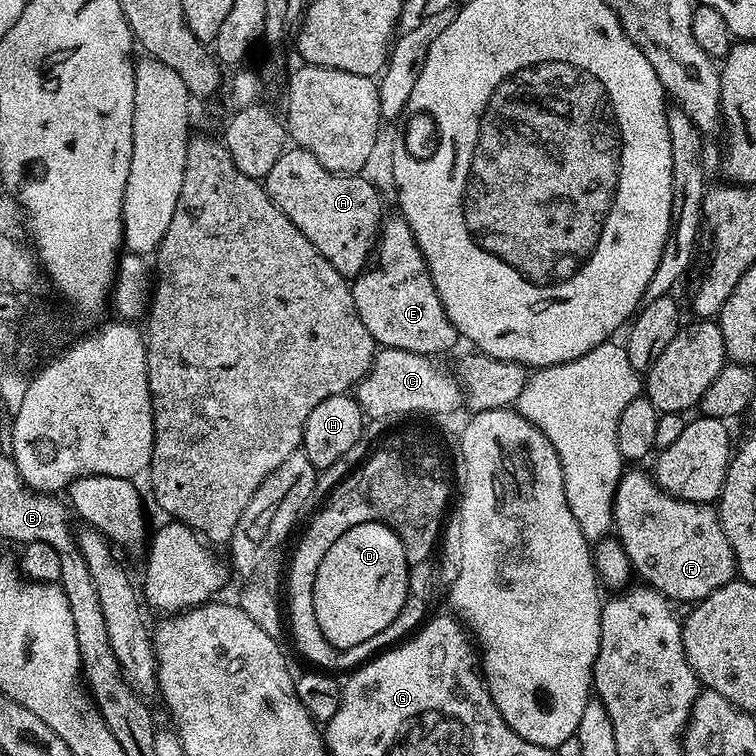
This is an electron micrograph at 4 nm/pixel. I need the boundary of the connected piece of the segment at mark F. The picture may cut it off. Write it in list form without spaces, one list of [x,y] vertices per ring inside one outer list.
[[[625,471],[616,487],[616,497],[612,507],[614,536],[626,550],[632,571],[641,576],[643,583],[656,588],[673,602],[705,600],[714,590],[726,586],[737,579],[734,550],[722,530],[719,511],[712,504],[695,504],[679,500],[664,492],[656,485],[655,479],[644,472]]]

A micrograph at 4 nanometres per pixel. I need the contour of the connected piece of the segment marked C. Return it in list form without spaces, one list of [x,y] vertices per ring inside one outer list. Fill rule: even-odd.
[[[380,348],[370,370],[354,389],[354,395],[365,417],[371,419],[408,416],[411,412],[437,414],[454,411],[462,404],[462,384],[440,365],[439,359],[414,354],[410,350]]]

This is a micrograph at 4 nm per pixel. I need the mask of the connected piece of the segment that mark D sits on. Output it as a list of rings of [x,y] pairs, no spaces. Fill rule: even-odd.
[[[362,522],[362,526],[350,526],[338,542],[326,550],[326,558],[318,562],[318,574],[314,578],[314,609],[322,633],[336,647],[358,646],[374,634],[379,634],[398,618],[408,597],[408,573],[410,565],[402,538],[388,524]]]

